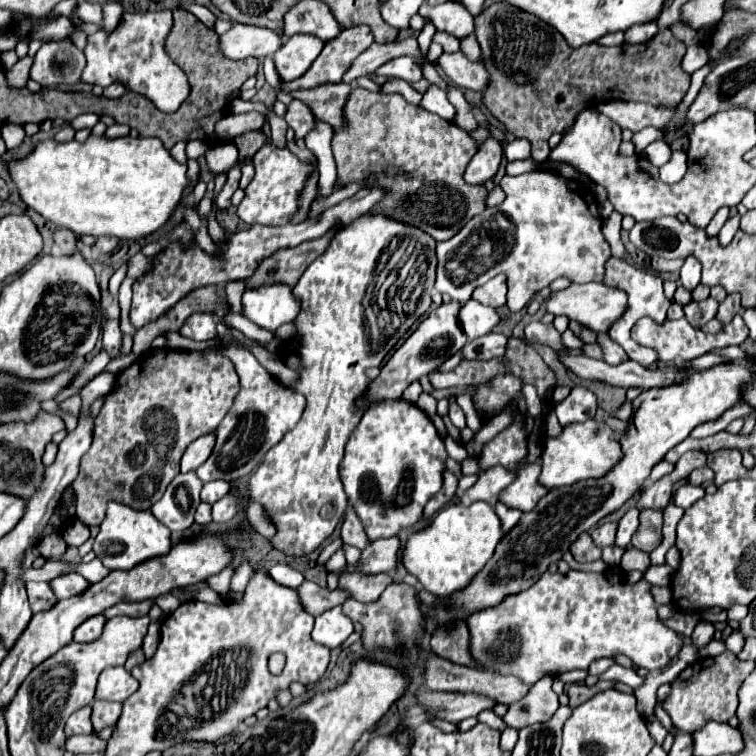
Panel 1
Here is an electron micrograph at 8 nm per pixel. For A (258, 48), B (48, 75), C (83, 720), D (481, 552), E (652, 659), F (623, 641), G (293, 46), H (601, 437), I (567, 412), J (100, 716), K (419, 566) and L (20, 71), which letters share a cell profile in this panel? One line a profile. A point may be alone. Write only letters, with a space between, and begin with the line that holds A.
A
B
C
D K
E F
G
H
I
J
L

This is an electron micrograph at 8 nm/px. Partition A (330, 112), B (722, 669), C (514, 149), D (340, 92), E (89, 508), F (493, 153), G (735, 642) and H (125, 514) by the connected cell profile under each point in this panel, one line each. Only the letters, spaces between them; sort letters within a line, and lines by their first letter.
A D
B
C
E
F
G
H

